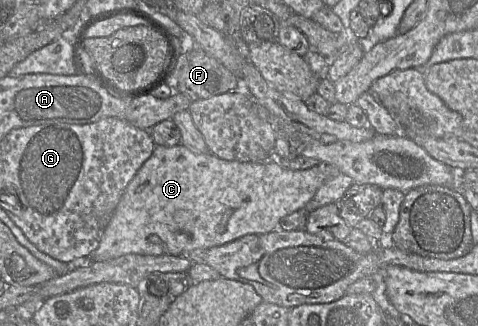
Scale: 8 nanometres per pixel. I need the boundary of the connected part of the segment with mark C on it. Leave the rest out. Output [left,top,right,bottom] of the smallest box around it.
[89,144,328,262]

